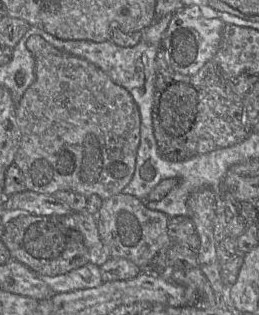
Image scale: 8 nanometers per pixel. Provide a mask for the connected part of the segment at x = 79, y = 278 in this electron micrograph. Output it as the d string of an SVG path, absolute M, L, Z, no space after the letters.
M91 262L66 274L58 276L39 275L39 277L54 293L98 287L103 283L100 267Z

